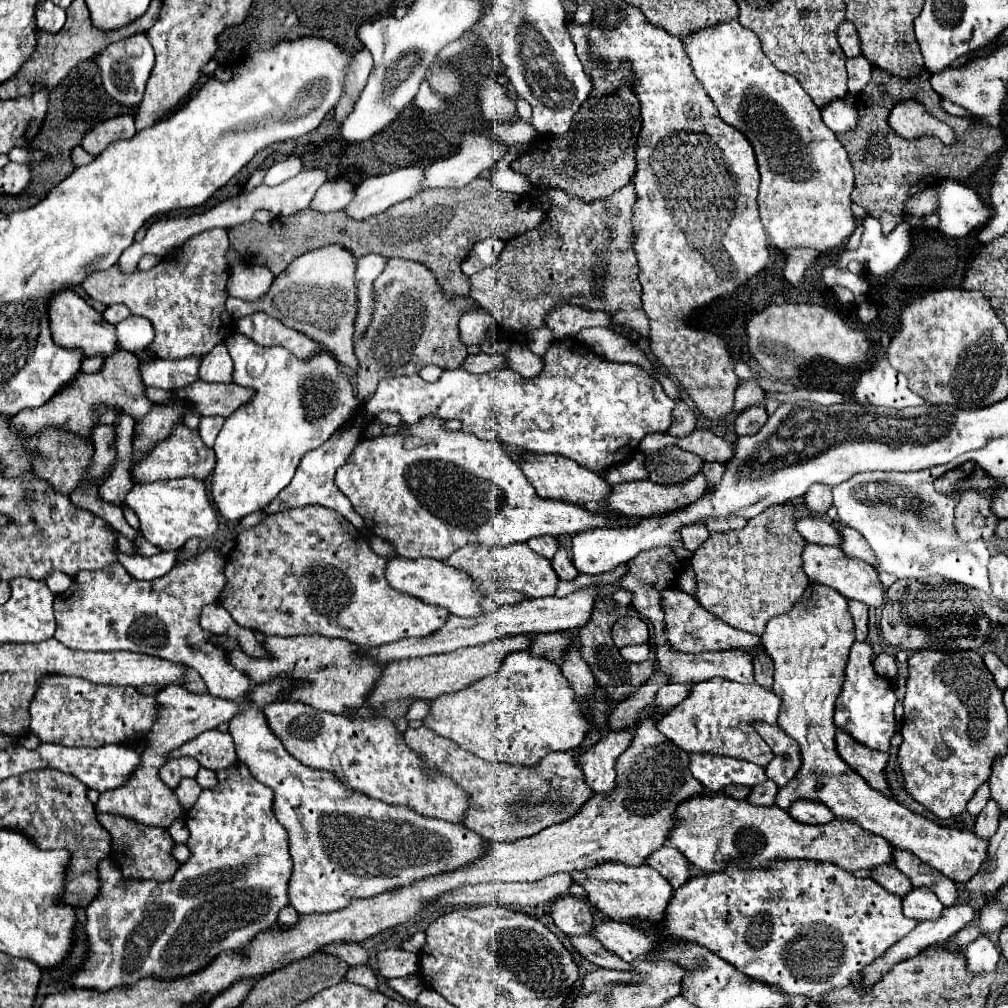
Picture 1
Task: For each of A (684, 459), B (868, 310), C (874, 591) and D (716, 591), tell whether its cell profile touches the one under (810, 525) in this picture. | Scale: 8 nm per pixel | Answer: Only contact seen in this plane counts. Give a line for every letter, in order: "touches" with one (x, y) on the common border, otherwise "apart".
A: apart
B: apart
C: touches (822, 544)
D: touches (798, 531)

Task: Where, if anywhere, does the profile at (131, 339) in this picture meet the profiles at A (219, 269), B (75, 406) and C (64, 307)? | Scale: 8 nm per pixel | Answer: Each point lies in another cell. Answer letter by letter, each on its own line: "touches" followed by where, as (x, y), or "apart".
A: touches (150, 324)
B: touches (127, 350)
C: touches (115, 338)

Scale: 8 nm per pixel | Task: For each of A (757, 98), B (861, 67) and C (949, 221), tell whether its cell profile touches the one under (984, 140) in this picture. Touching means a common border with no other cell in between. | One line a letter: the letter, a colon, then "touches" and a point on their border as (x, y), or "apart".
A: touches (852, 168)
B: touches (867, 82)
C: touches (949, 179)

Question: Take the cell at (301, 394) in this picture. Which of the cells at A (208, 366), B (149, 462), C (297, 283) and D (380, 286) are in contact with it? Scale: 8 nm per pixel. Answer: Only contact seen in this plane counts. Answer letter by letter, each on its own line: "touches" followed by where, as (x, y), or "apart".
A: touches (231, 360)
B: touches (215, 463)
C: touches (337, 359)
D: touches (356, 395)

